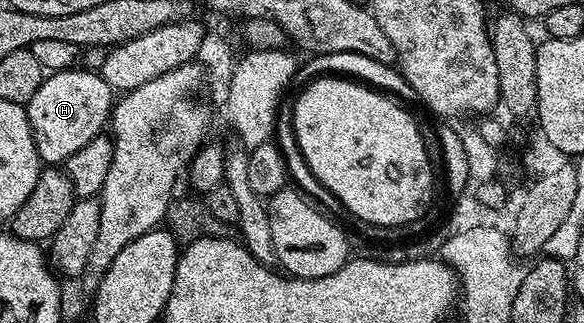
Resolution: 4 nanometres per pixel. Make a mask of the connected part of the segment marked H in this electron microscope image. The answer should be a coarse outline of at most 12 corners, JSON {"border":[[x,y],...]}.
{"border":[[84,68],[46,76],[27,103],[42,163],[106,129],[115,92]]}

